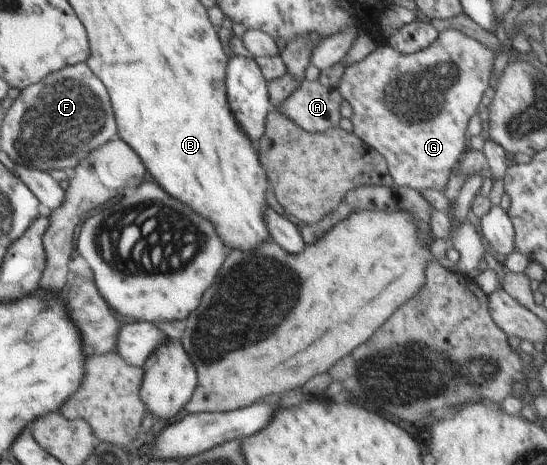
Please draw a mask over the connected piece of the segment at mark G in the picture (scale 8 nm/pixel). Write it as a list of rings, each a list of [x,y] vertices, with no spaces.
[[[448,29],[438,33],[437,39],[425,49],[415,52],[414,54],[402,54],[385,42],[381,42],[377,45],[376,49],[370,52],[362,61],[355,62],[344,69],[344,74],[338,83],[338,91],[342,99],[345,99],[351,109],[354,111],[350,120],[353,124],[353,133],[363,141],[369,148],[375,149],[381,156],[387,160],[388,171],[391,172],[393,184],[397,186],[405,185],[405,187],[412,187],[415,191],[421,191],[421,189],[435,189],[435,191],[444,191],[447,187],[448,181],[452,176],[451,171],[453,167],[459,165],[461,157],[467,150],[467,137],[465,137],[465,131],[467,131],[467,123],[469,119],[477,112],[480,99],[483,99],[485,95],[484,91],[493,84],[493,64],[496,59],[495,53],[490,48],[487,48],[484,44],[475,40],[473,37],[463,34],[460,30]]]

